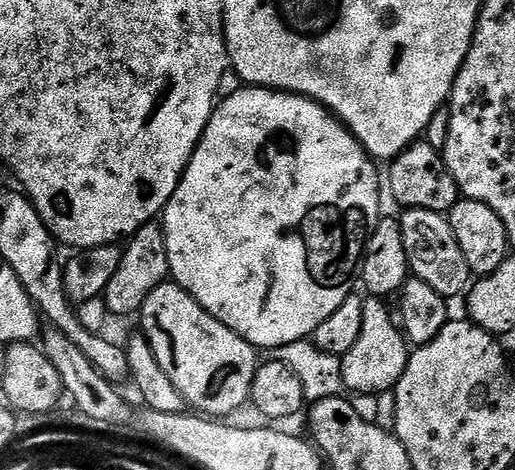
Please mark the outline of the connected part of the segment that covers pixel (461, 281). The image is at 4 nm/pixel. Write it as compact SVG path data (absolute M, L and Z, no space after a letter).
M406 209L399 214L398 220L402 247L406 247L411 276L428 283L445 299L452 299L460 292L461 296L469 288L470 274L466 255L462 255L462 247L458 247L458 239L454 239L454 231L450 231L447 216L434 211Z

